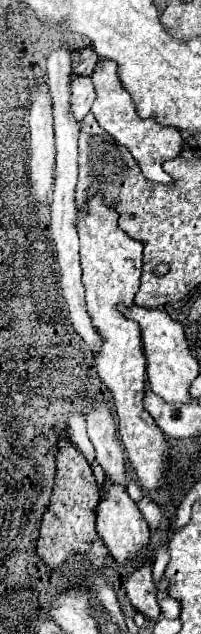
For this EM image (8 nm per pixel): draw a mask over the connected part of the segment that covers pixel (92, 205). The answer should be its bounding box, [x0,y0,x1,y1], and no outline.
[76,194,168,490]

